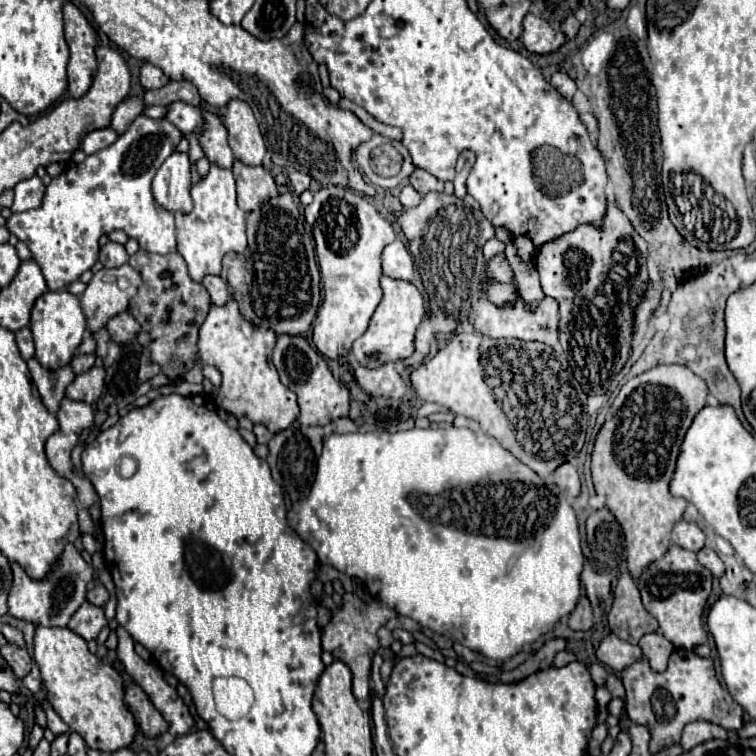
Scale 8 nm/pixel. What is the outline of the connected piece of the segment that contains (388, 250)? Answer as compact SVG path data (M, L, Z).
M394 240L382 252L382 272L394 280L410 282L414 276L414 260L402 240Z

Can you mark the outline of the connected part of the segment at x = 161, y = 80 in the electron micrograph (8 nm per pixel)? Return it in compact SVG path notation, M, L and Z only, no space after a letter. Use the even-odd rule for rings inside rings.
M144 64L142 70L140 70L140 84L146 88L146 90L158 90L162 86L166 86L170 82L170 78L160 70L156 68L154 64Z

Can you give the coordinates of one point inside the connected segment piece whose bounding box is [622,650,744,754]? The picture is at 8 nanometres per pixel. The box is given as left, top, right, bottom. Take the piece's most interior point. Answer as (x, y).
(688, 691)

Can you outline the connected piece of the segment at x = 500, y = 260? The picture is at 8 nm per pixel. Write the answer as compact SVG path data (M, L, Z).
M494 256L488 262L488 274L496 280L496 282L510 282L512 276L512 268L508 264L508 260L504 256Z

